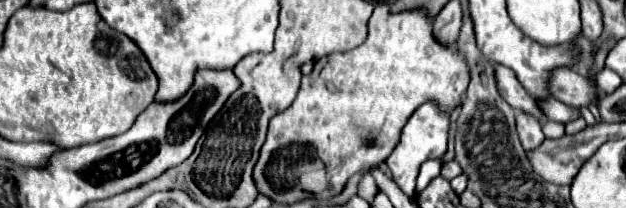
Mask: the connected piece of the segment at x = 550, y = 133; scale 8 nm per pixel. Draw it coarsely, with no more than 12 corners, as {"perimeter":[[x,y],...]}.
{"perimeter":[[552,122],[543,126],[546,138],[559,139],[565,134],[565,125]]}

